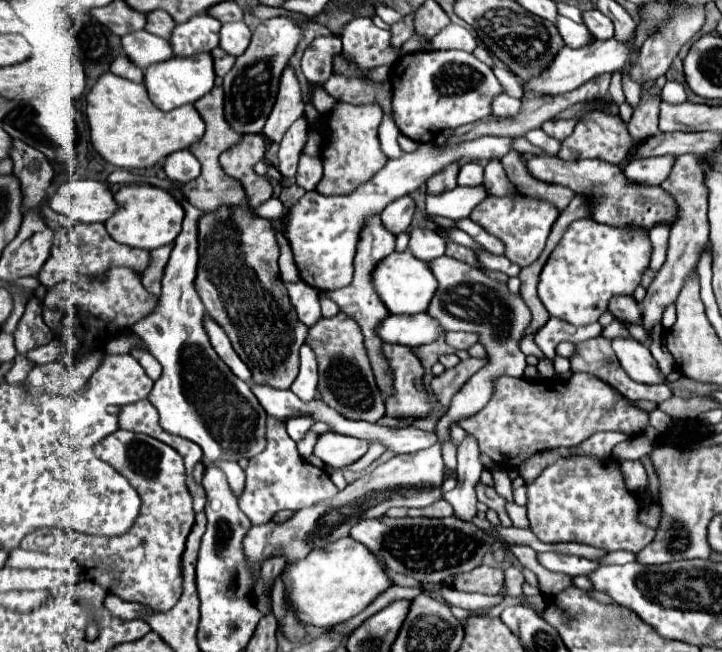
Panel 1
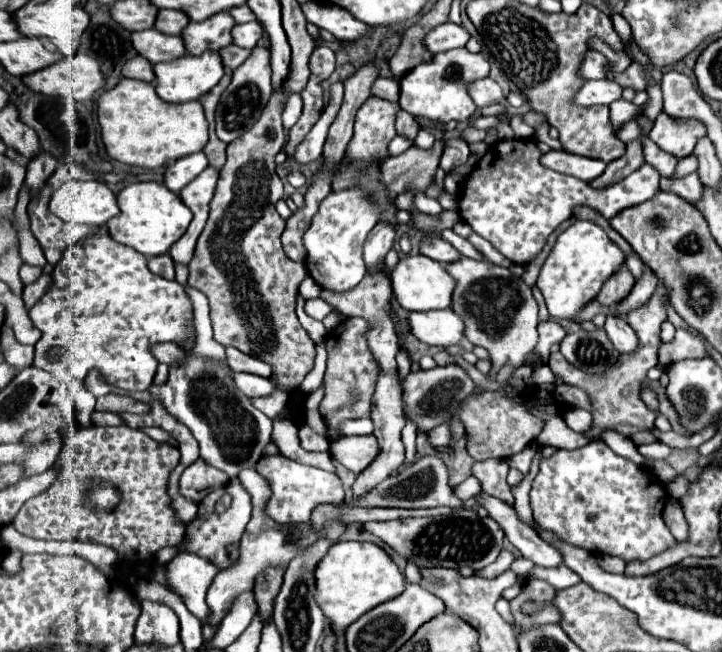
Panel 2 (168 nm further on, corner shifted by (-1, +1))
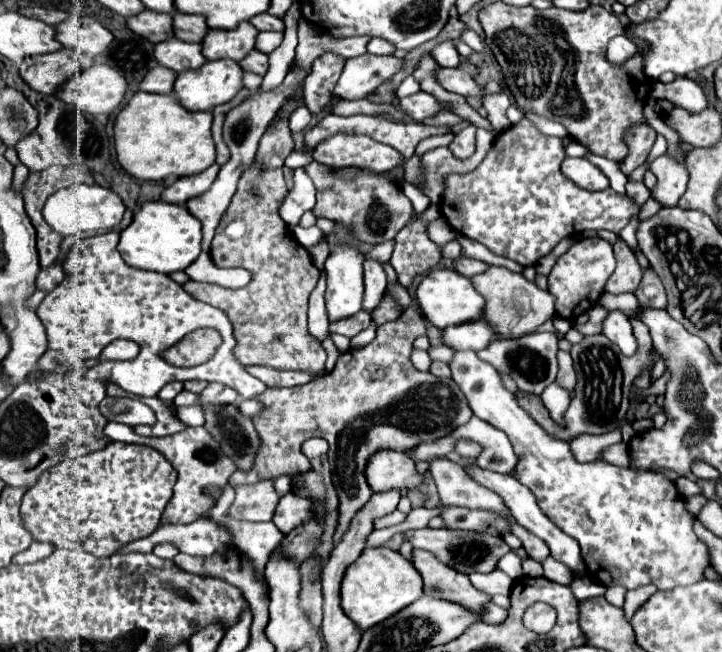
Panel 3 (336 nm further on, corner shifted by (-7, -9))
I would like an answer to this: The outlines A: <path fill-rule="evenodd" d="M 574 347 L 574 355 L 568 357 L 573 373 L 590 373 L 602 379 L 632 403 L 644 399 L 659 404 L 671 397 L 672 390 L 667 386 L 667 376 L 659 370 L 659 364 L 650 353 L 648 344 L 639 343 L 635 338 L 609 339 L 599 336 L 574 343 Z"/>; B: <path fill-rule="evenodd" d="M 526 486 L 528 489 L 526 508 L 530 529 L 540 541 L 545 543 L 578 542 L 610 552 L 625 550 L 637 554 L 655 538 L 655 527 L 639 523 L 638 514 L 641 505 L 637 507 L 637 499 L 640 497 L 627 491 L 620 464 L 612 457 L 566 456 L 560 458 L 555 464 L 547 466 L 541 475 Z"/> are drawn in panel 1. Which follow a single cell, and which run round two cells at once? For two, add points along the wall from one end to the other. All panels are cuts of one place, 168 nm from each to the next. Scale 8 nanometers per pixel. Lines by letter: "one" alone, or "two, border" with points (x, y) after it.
A: two, border (613, 338), (612, 351), (620, 366), (634, 380), (666, 386)
B: one

